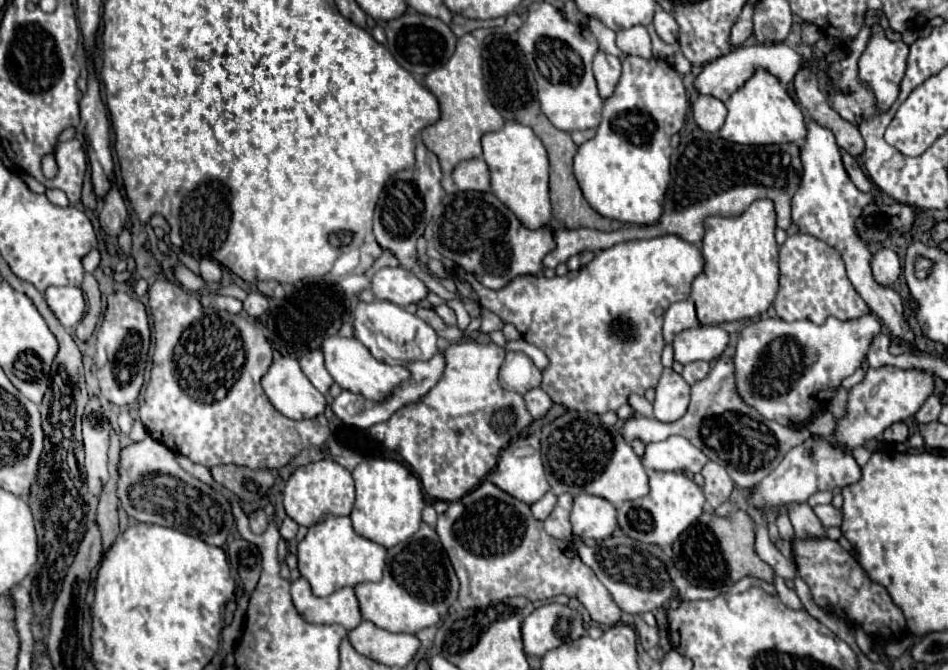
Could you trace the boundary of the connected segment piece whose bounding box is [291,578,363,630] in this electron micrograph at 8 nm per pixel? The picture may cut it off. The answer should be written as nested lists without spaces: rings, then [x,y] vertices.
[[[305,578],[291,584],[291,596],[297,612],[311,624],[341,624],[345,630],[359,626],[361,610],[353,588],[341,588],[331,596],[319,598],[311,592]]]

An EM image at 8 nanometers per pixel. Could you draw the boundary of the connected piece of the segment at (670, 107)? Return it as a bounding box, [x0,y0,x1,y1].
[575,56,687,224]

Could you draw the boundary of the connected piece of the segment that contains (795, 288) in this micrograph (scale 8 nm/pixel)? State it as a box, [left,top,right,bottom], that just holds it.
[773,232,869,322]

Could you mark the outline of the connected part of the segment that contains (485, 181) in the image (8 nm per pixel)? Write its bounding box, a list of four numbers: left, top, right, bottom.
[441,158,491,192]

